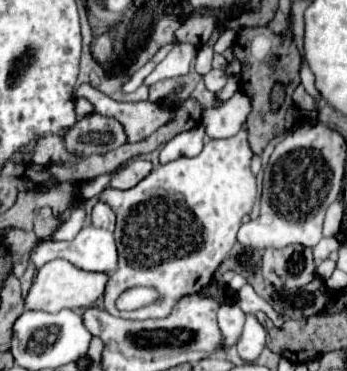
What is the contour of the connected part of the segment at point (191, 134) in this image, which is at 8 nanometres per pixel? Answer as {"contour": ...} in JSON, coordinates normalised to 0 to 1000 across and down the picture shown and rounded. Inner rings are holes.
{"contour":[[[562,342],[550,353],[516,358],[464,402],[464,423],[458,423],[464,439],[499,434],[510,423],[562,423],[585,402],[585,375],[591,375],[585,342]]]}

